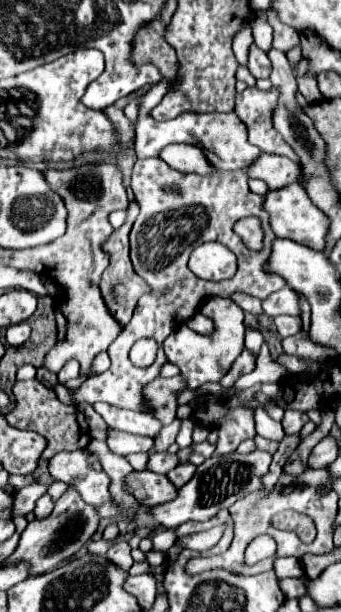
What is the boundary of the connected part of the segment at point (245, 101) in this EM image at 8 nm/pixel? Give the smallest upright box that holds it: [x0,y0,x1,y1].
[235,87,301,165]

